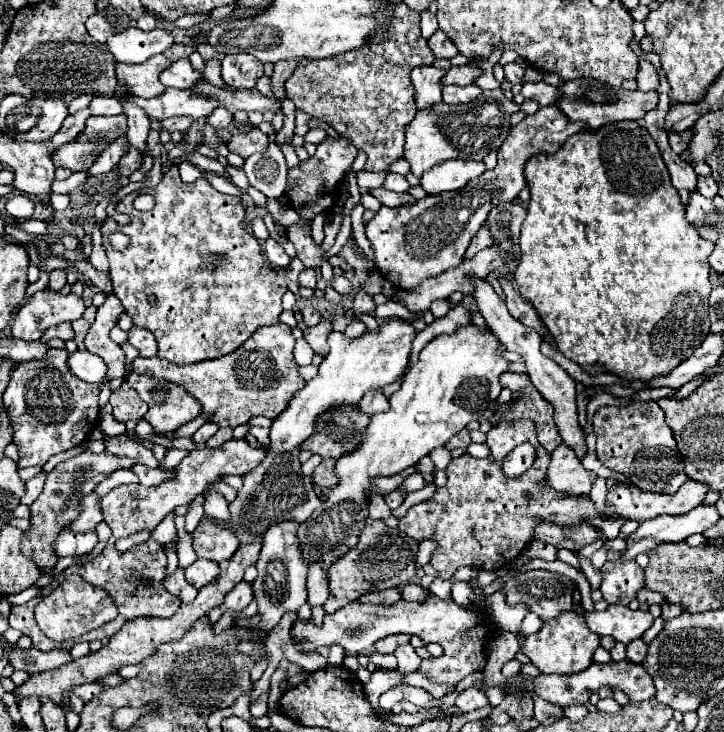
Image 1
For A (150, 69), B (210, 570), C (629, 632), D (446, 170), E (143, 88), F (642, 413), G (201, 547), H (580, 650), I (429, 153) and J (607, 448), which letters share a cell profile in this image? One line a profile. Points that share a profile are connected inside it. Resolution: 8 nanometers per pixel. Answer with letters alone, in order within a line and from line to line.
A E
B
C
D
F J
G
H
I

